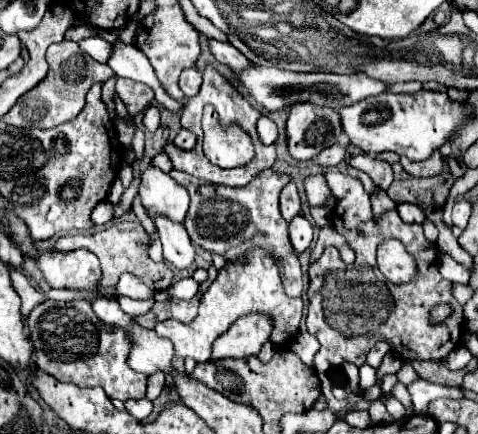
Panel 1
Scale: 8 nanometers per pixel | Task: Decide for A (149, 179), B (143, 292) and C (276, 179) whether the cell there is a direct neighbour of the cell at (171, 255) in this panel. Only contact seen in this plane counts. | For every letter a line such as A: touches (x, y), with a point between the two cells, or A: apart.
A: touches (168, 217)
B: apart
C: touches (188, 234)

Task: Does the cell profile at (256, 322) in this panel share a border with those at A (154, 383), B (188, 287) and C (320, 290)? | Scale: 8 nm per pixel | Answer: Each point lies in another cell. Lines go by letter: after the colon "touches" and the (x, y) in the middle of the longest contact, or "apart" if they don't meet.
A: apart
B: apart
C: apart

